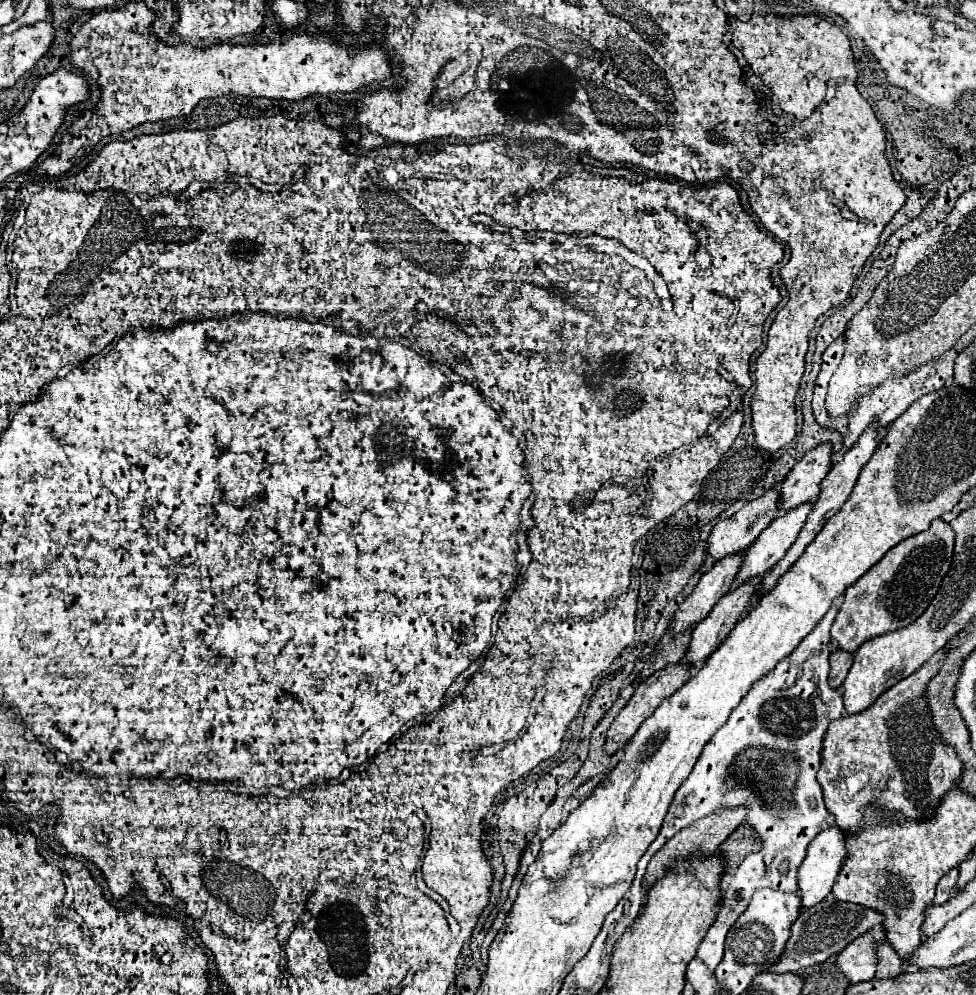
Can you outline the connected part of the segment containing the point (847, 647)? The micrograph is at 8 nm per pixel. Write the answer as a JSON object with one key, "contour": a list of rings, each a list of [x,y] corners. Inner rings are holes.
{"contour":[[[934,519],[926,531],[892,547],[892,551],[888,551],[888,555],[868,571],[868,575],[862,575],[860,581],[846,589],[830,637],[840,649],[854,653],[864,641],[914,623],[926,611],[940,587],[940,581],[948,573],[952,551],[954,531],[942,519]]]}

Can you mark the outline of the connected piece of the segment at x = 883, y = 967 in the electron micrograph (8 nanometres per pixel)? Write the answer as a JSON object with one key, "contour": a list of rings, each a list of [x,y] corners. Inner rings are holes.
{"contour":[[[890,945],[878,947],[878,967],[876,967],[876,979],[896,979],[902,975],[902,961],[892,951]]]}

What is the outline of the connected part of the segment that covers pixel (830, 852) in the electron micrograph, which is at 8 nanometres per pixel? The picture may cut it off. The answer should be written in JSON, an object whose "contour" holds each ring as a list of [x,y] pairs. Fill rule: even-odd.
{"contour":[[[830,825],[816,835],[800,865],[800,897],[804,907],[818,905],[832,893],[844,859],[848,859],[846,833],[838,825]]]}

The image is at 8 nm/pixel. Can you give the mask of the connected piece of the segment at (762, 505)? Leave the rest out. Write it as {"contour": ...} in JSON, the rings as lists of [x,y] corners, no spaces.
{"contour":[[[772,487],[762,497],[750,501],[736,515],[726,519],[726,523],[720,521],[712,529],[708,539],[710,557],[718,561],[730,553],[744,551],[780,511],[780,491],[778,487]]]}

